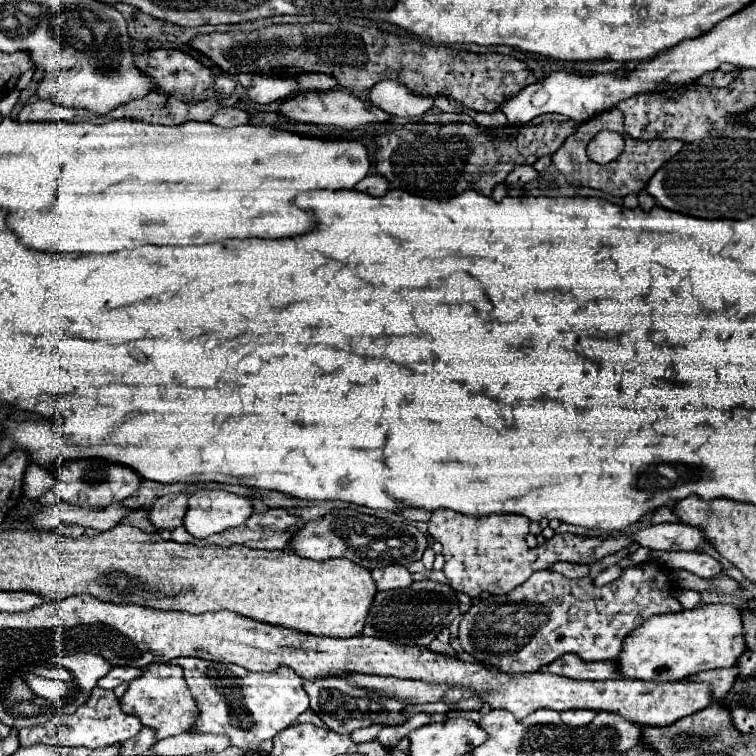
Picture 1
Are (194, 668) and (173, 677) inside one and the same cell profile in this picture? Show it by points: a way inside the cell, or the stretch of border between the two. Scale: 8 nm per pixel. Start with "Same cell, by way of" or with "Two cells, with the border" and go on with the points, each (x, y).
Two cells, with the border (169, 662), (183, 668), (185, 681), (198, 707), (196, 721), (192, 722), (188, 732)

